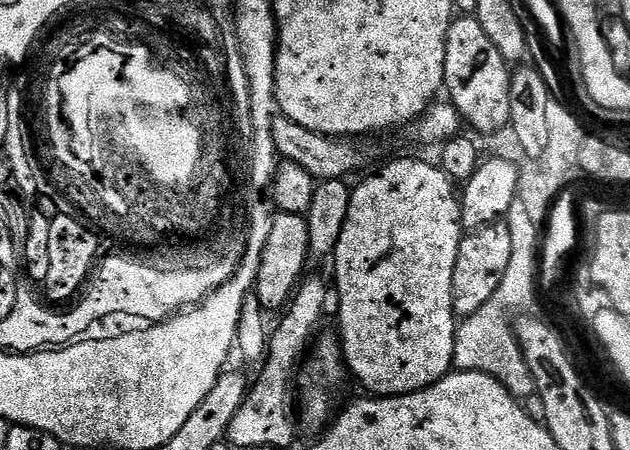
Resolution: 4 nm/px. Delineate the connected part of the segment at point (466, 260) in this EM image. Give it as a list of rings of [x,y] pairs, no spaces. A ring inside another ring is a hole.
[[[492,224],[479,227],[477,230],[470,230],[462,237],[453,268],[453,313],[458,319],[469,318],[499,288],[503,276],[507,272],[507,264],[511,260],[511,236],[508,225]]]

